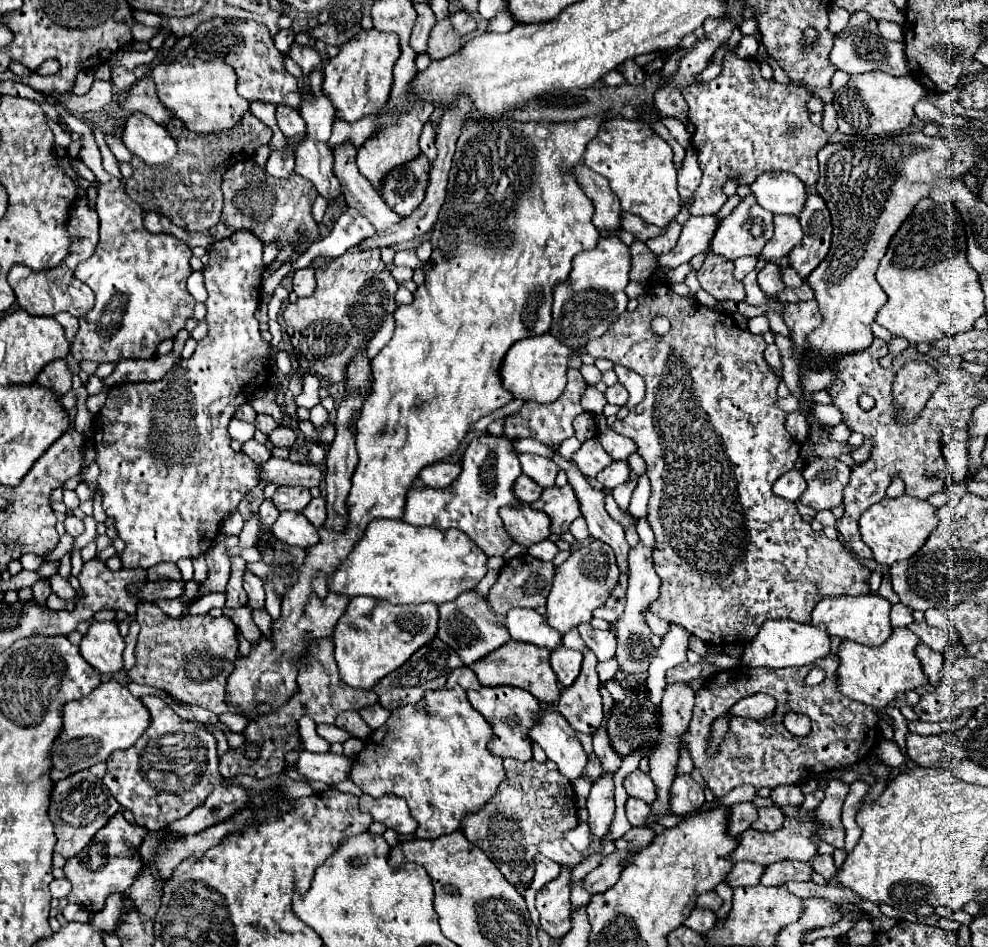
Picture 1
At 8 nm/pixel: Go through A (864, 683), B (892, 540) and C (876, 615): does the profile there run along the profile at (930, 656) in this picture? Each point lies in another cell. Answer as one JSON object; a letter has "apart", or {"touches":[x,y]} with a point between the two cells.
{"A":{"touches":[920,662]},"B":"apart","C":"apart"}

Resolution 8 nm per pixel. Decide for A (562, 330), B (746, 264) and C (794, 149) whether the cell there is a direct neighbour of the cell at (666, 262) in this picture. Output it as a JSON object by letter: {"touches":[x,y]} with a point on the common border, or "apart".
{"A":"apart","B":"apart","C":{"touches":[703,214]}}

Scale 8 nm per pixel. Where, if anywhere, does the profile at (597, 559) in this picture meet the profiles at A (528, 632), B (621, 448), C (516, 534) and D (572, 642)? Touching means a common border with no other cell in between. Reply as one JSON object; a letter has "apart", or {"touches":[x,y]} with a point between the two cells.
{"A":{"touches":[552,627]},"B":"apart","C":"apart","D":{"touches":[568,631]}}

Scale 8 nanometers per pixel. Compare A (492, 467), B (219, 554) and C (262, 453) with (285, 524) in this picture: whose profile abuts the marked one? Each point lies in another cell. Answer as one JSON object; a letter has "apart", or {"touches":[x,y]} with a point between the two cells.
{"A":"apart","B":"apart","C":"apart"}

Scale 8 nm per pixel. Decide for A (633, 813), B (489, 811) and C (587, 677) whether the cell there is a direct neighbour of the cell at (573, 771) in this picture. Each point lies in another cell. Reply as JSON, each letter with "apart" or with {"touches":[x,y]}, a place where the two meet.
{"A":"apart","B":{"touches":[559,770]},"C":{"touches":[566,720]}}

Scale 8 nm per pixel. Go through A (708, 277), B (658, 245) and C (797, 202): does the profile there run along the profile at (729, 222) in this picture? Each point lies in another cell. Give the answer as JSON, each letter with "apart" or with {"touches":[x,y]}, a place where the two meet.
{"A":{"touches":[721,255]},"B":"apart","C":{"touches":[760,204]}}

